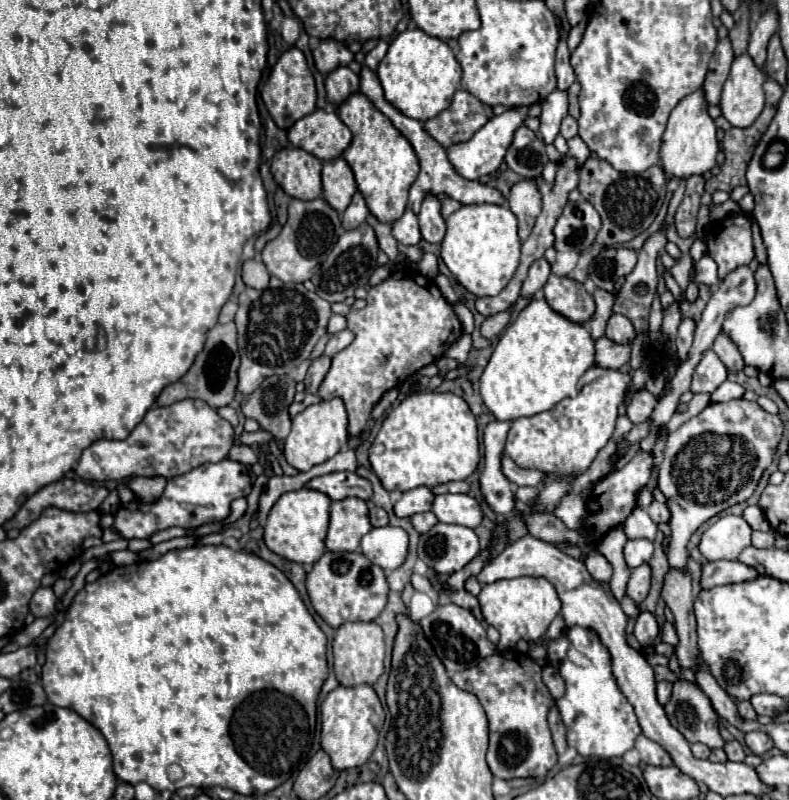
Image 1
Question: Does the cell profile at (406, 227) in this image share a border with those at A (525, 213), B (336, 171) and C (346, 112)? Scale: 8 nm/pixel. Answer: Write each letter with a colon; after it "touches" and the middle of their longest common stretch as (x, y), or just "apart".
A: apart
B: apart
C: touches (399, 216)

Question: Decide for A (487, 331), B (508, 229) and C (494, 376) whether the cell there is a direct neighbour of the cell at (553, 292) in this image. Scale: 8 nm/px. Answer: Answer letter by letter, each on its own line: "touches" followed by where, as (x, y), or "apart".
A: apart
B: apart
C: touches (560, 314)

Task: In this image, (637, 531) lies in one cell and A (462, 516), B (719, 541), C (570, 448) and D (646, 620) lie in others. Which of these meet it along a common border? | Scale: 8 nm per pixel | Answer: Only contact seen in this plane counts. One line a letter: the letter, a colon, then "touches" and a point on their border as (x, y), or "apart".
A: apart
B: apart
C: apart
D: apart

